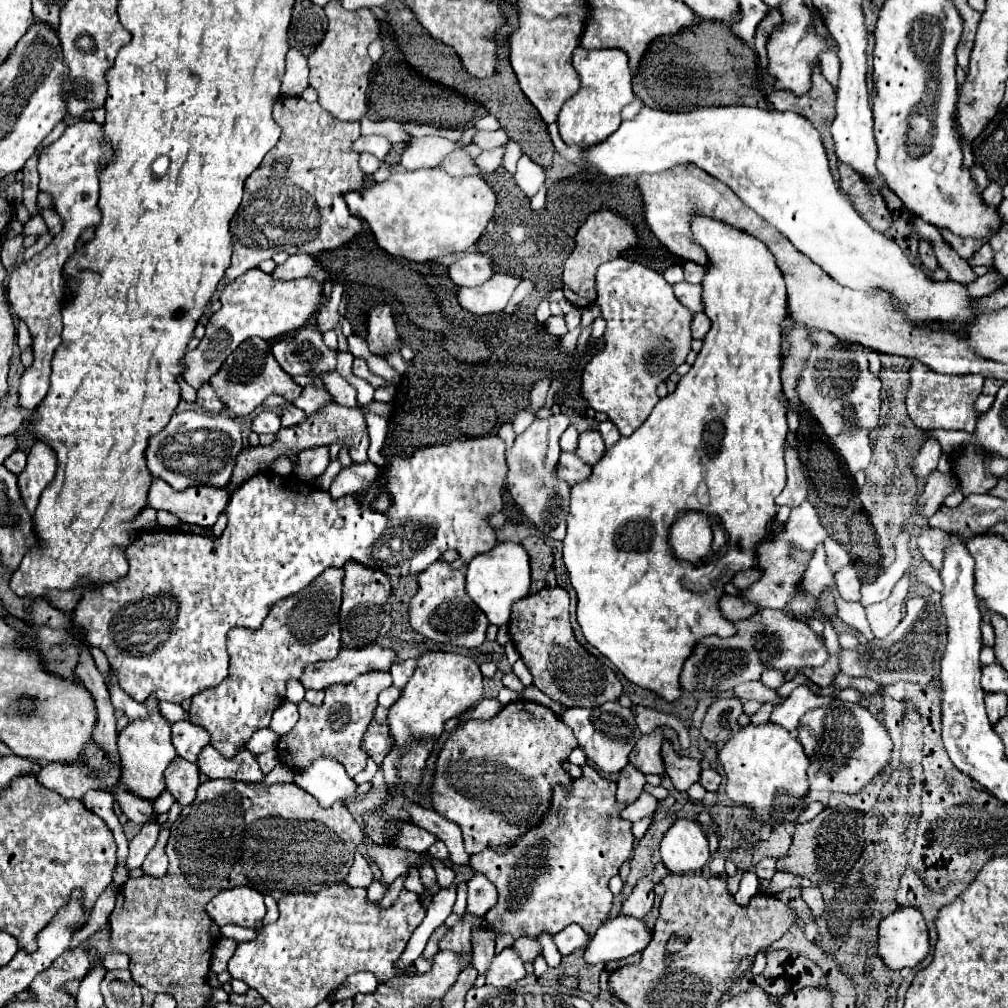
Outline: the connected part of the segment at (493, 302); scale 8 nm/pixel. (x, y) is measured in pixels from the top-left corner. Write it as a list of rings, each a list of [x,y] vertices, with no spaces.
[[[494,275],[484,285],[458,289],[458,303],[464,311],[474,313],[474,315],[498,313],[506,307],[518,283],[520,279],[512,275]]]

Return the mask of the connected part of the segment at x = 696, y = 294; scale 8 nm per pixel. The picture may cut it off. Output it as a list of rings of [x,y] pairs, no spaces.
[[[676,283],[674,285],[674,293],[680,299],[682,305],[686,305],[692,313],[702,311],[702,299],[700,299],[700,285],[692,285],[692,283]]]

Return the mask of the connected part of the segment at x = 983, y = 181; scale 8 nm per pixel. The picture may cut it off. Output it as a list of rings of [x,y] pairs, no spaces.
[[[974,165],[970,171],[972,171],[972,179],[974,179],[974,183],[978,185],[978,189],[980,189],[980,191],[984,191],[984,189],[988,187],[988,183],[990,183],[990,181],[988,181],[986,171],[984,171],[982,167],[978,167],[978,165]]]

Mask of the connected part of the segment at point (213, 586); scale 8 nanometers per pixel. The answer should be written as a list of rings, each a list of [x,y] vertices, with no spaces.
[[[486,435],[486,437],[468,439],[468,441],[454,441],[454,443],[424,447],[424,449],[416,451],[408,459],[402,459],[402,457],[384,459],[384,457],[380,457],[380,439],[374,437],[370,441],[372,441],[370,443],[370,461],[386,465],[386,491],[392,497],[392,507],[386,513],[362,509],[358,499],[352,497],[352,495],[344,495],[340,499],[332,499],[328,491],[316,489],[310,483],[304,483],[304,481],[296,479],[294,475],[290,475],[290,479],[282,479],[282,477],[272,475],[272,473],[260,473],[260,475],[254,475],[252,479],[244,481],[236,491],[232,491],[228,507],[226,507],[226,511],[232,511],[232,517],[228,519],[228,525],[226,525],[226,529],[224,529],[224,533],[220,537],[204,537],[204,535],[194,535],[194,533],[182,533],[182,531],[176,531],[176,529],[142,531],[142,533],[136,535],[136,539],[124,549],[126,561],[130,565],[128,573],[122,579],[114,581],[114,583],[104,583],[104,585],[92,587],[90,591],[84,593],[82,601],[74,609],[74,623],[80,623],[80,627],[82,627],[82,631],[84,631],[84,635],[86,635],[90,645],[96,645],[96,647],[100,647],[106,653],[106,657],[110,661],[110,667],[116,667],[116,671],[120,675],[120,687],[132,699],[142,703],[150,693],[156,693],[158,699],[182,703],[184,699],[194,697],[196,693],[204,691],[206,687],[218,685],[226,677],[226,673],[228,673],[228,653],[226,653],[226,635],[228,635],[228,631],[232,627],[250,627],[250,629],[260,627],[262,621],[266,619],[268,611],[272,609],[272,605],[276,601],[306,589],[326,569],[332,569],[332,567],[338,569],[346,561],[354,559],[354,561],[364,563],[368,567],[380,569],[380,571],[384,571],[390,577],[404,577],[404,575],[410,575],[410,573],[418,573],[420,571],[420,545],[418,545],[418,537],[420,535],[432,535],[434,549],[438,549],[438,551],[440,551],[440,547],[442,547],[442,551],[456,549],[458,555],[460,555],[460,561],[464,565],[468,565],[470,559],[476,557],[478,553],[490,551],[496,545],[496,533],[486,523],[486,517],[490,513],[498,513],[502,509],[502,493],[500,491],[502,491],[502,485],[504,485],[504,479],[506,479],[506,471],[508,471],[506,455],[504,455],[504,441],[498,435]]]

